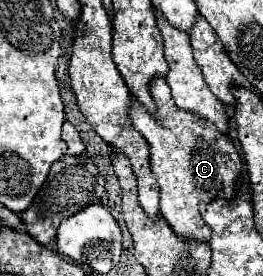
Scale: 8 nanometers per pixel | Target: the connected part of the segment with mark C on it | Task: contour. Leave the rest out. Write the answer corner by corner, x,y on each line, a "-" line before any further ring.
153,79
149,89
159,107
161,121
151,117
135,97
131,105
131,119
135,129
149,141
151,169
161,189
161,215
177,237
207,243
211,229
205,225
199,213
199,203
211,203
219,191
227,201
235,199
241,187
243,163
229,137
221,135
211,123
199,119
197,115
175,107
165,79

